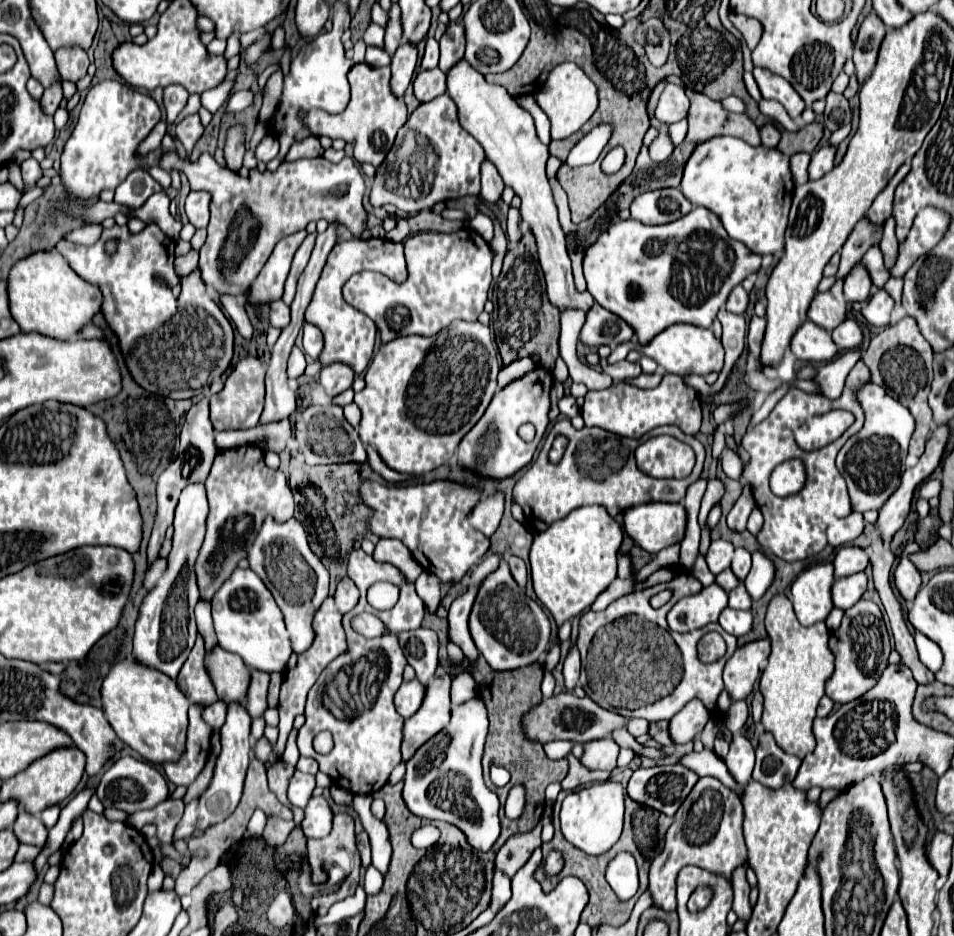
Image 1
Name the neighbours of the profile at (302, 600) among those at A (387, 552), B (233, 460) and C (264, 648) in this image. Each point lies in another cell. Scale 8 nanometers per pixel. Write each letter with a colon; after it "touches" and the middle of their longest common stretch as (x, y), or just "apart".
A: apart
B: touches (262, 527)
C: touches (276, 603)

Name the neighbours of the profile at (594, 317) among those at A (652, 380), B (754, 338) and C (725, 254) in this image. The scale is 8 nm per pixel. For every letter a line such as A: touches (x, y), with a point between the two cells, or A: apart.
A: apart
B: apart
C: touches (617, 316)

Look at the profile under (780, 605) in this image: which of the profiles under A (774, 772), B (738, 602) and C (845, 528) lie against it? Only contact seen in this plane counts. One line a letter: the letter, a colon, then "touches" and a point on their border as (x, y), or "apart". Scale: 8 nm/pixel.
A: touches (781, 746)
B: apart
C: apart

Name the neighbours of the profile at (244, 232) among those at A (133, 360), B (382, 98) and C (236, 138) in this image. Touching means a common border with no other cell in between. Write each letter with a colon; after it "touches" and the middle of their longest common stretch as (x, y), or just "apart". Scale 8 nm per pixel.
A: touches (203, 280)
B: touches (354, 160)
C: touches (231, 169)

